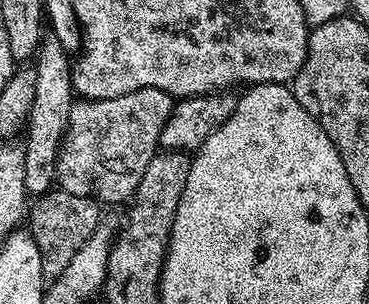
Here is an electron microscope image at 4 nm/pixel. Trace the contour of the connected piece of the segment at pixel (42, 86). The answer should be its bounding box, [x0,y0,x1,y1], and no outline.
[22,36,74,195]

